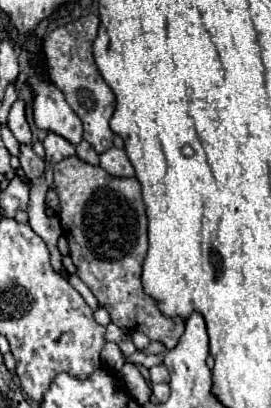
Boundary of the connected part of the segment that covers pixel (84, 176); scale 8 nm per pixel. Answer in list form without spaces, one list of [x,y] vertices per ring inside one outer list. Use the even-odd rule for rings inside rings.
[[[70,156],[60,160],[54,166],[54,190],[60,196],[60,224],[62,232],[68,238],[70,256],[78,268],[78,276],[82,282],[94,292],[100,306],[104,306],[112,322],[126,332],[144,332],[150,340],[160,340],[168,350],[178,344],[182,336],[184,322],[182,318],[168,318],[158,310],[158,304],[152,296],[148,296],[142,288],[142,262],[148,250],[148,236],[146,236],[146,212],[140,194],[140,182],[136,178],[114,178],[100,166],[92,166],[78,156]]]

